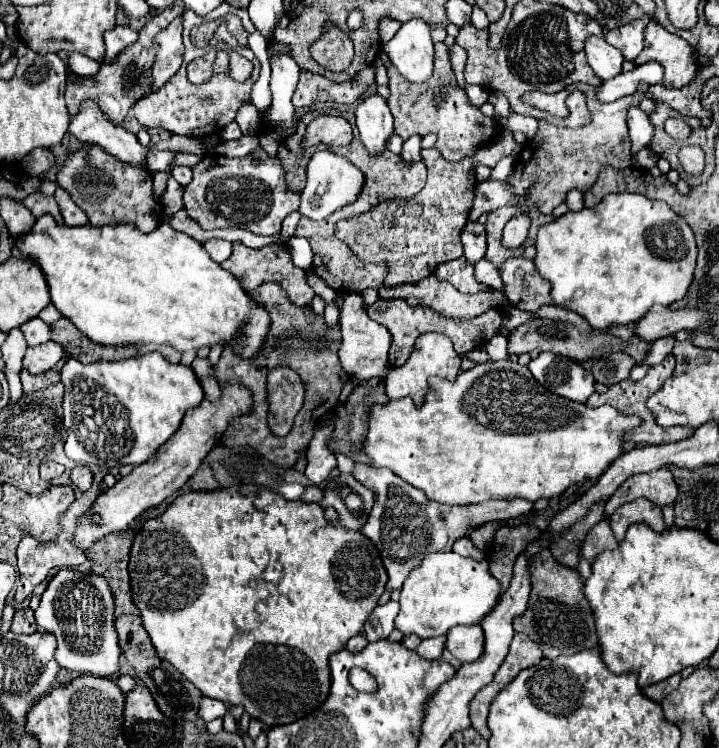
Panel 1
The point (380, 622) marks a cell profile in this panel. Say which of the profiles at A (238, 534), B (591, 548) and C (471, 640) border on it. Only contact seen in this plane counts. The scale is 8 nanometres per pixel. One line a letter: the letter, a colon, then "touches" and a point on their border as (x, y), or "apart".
A: touches (366, 619)
B: apart
C: apart

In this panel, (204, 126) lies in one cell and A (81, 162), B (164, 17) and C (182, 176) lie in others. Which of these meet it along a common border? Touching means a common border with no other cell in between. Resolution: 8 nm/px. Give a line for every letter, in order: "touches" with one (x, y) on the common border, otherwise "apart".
A: apart
B: touches (139, 99)
C: apart

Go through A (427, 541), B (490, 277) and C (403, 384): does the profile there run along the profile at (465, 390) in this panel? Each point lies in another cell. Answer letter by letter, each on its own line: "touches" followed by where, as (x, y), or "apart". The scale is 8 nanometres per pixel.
A: touches (439, 501)
B: apart
C: touches (440, 377)

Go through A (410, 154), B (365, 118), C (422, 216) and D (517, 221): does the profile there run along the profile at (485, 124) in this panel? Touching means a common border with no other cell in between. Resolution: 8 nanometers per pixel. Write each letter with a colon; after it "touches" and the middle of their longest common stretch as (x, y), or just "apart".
A: touches (413, 135)
B: touches (391, 114)
C: touches (459, 159)
D: apart

